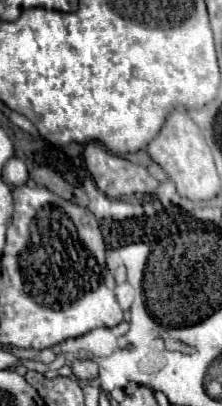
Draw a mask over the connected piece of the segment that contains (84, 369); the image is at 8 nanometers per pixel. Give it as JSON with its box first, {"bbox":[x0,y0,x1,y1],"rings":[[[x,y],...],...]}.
{"bbox":[71,360,97,382],"rings":[[[75,360],[71,364],[71,368],[73,368],[73,374],[79,380],[83,380],[83,382],[89,382],[89,380],[97,378],[97,364],[95,364],[95,360]]]}

